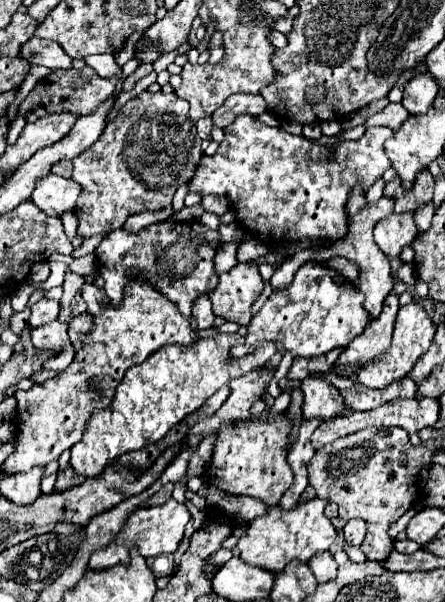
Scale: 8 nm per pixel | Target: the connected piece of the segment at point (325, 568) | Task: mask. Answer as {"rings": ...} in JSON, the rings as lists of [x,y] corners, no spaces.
{"rings":[[[320,551],[310,559],[310,567],[314,571],[314,577],[318,579],[318,583],[326,583],[332,581],[338,573],[338,563],[334,561],[330,551]]]}

